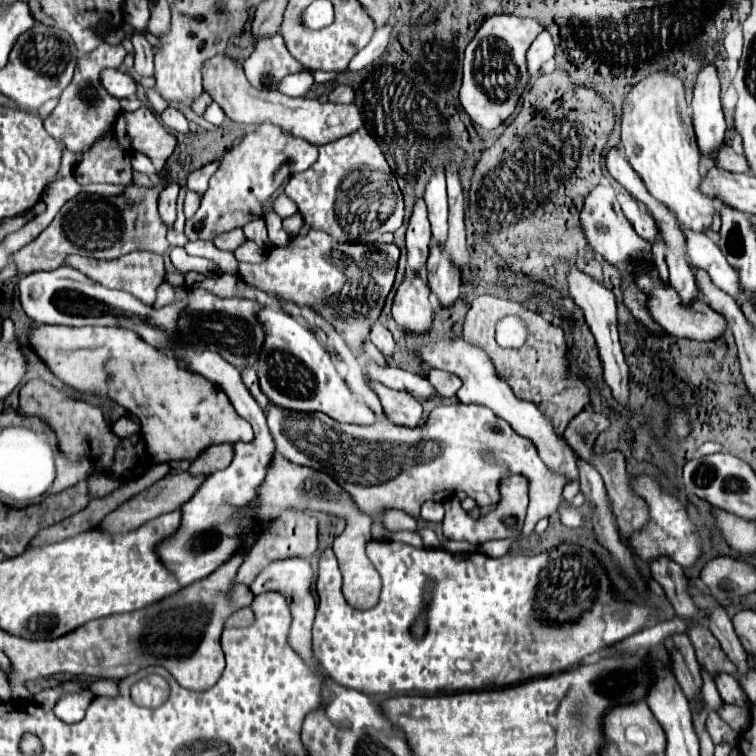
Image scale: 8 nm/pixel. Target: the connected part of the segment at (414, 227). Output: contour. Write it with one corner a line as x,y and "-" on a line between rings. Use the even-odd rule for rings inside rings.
417,198
413,206
413,214
409,218
409,228
407,228
407,266
411,270
423,268
429,256
429,244
431,244
431,234
429,234
425,200

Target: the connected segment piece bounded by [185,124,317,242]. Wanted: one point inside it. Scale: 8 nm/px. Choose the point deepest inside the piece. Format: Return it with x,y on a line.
248,174

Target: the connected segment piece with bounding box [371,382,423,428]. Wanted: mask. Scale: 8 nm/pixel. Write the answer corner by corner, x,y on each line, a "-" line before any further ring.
371,382
371,388
377,392
385,416
393,418
395,424
407,426
407,428
417,428
421,424
423,408
411,394
391,390
379,382

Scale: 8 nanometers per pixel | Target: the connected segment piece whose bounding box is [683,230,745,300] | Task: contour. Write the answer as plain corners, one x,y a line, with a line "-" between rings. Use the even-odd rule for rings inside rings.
685,230
683,234
687,240
687,254
691,258
691,264
697,268
703,268
711,276
713,284
717,284
721,290
731,294
735,300
743,296
745,290
739,282
739,274
723,258
719,246
707,234
691,232
691,230

